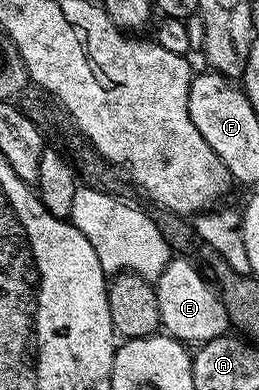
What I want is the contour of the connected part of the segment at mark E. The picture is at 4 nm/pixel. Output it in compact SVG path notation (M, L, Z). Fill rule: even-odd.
M188 259L169 260L166 268L160 272L160 276L155 278L154 286L158 309L161 311L163 332L185 343L191 341L203 343L212 341L215 337L225 336L229 332L230 322L226 307L220 302L219 292L209 284L205 274L195 264L193 265L188 262Z

